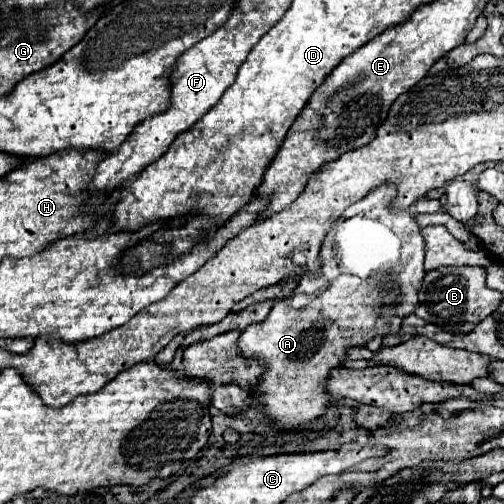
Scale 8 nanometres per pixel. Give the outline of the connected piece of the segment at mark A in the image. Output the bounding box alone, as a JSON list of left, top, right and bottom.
[238,185,424,429]

